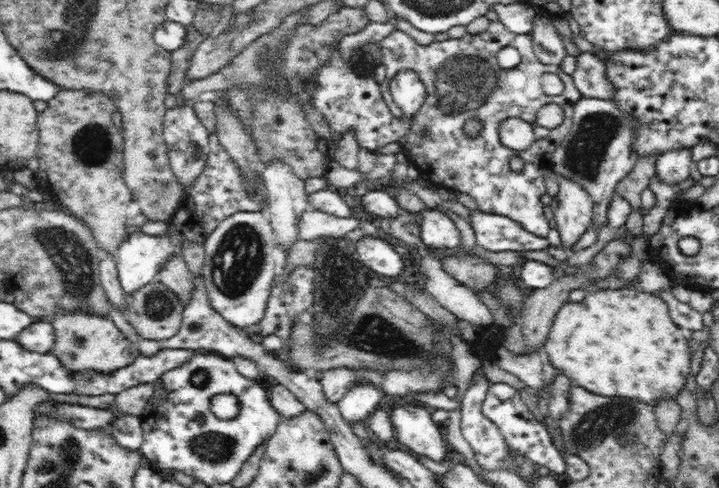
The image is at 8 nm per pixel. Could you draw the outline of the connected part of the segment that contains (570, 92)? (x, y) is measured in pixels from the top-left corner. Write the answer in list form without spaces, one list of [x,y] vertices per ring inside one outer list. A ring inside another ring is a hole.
[[[498,21],[490,22],[486,32],[482,34],[467,33],[460,39],[434,41],[428,46],[417,44],[408,34],[396,29],[379,42],[381,64],[386,67],[386,80],[381,84],[381,91],[389,110],[396,118],[402,118],[403,112],[391,95],[390,79],[398,72],[413,71],[425,86],[424,104],[408,120],[408,134],[398,142],[410,163],[419,170],[420,178],[438,187],[466,192],[476,200],[484,200],[484,194],[488,194],[486,190],[494,188],[490,184],[494,184],[498,178],[506,180],[506,176],[512,176],[514,180],[522,182],[524,190],[532,190],[532,184],[536,186],[540,182],[538,170],[546,168],[551,154],[569,133],[573,122],[573,108],[582,96],[572,76],[564,73],[560,66],[542,64],[536,58],[532,38],[531,33],[514,34]],[[506,46],[514,46],[522,55],[521,64],[512,70],[500,70],[498,65],[498,50]],[[544,74],[556,74],[565,84],[564,92],[558,96],[544,94]],[[550,103],[562,106],[564,111],[562,124],[552,130],[536,124],[538,110]],[[506,118],[521,118],[532,125],[534,142],[528,150],[511,150],[502,144],[498,130],[500,122]],[[468,119],[480,122],[481,126],[476,134],[466,132]],[[514,156],[519,156],[525,161],[521,171],[510,169],[510,159]]]

